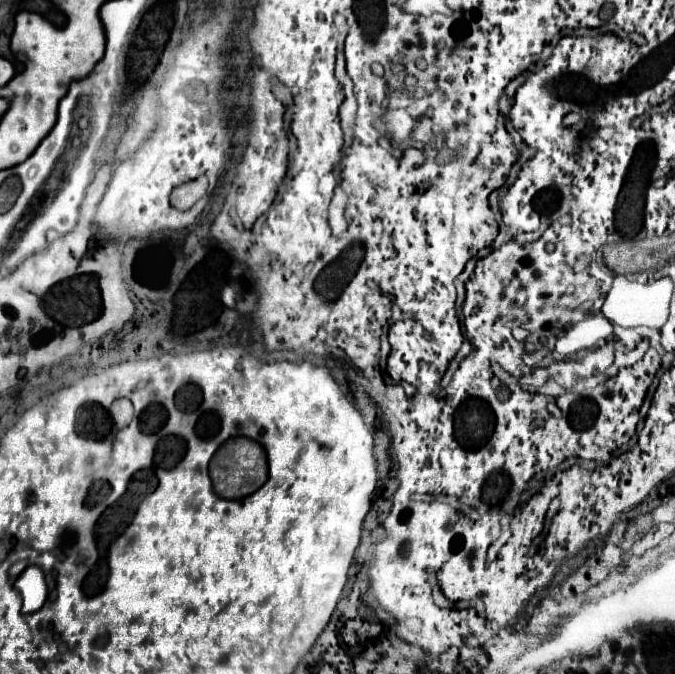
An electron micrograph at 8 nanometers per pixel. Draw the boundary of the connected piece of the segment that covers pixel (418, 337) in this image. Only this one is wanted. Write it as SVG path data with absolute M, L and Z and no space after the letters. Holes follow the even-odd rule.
M455 303L448 304L451 309L451 317L447 319L447 313L411 313L415 319L395 321L389 329L389 343L391 353L387 359L387 373L395 383L409 383L415 387L415 391L425 389L425 363L441 357L447 371L447 336L453 343L463 343L461 322L457 315ZM445 317L445 319L443 319ZM448 329L448 332L447 332Z

